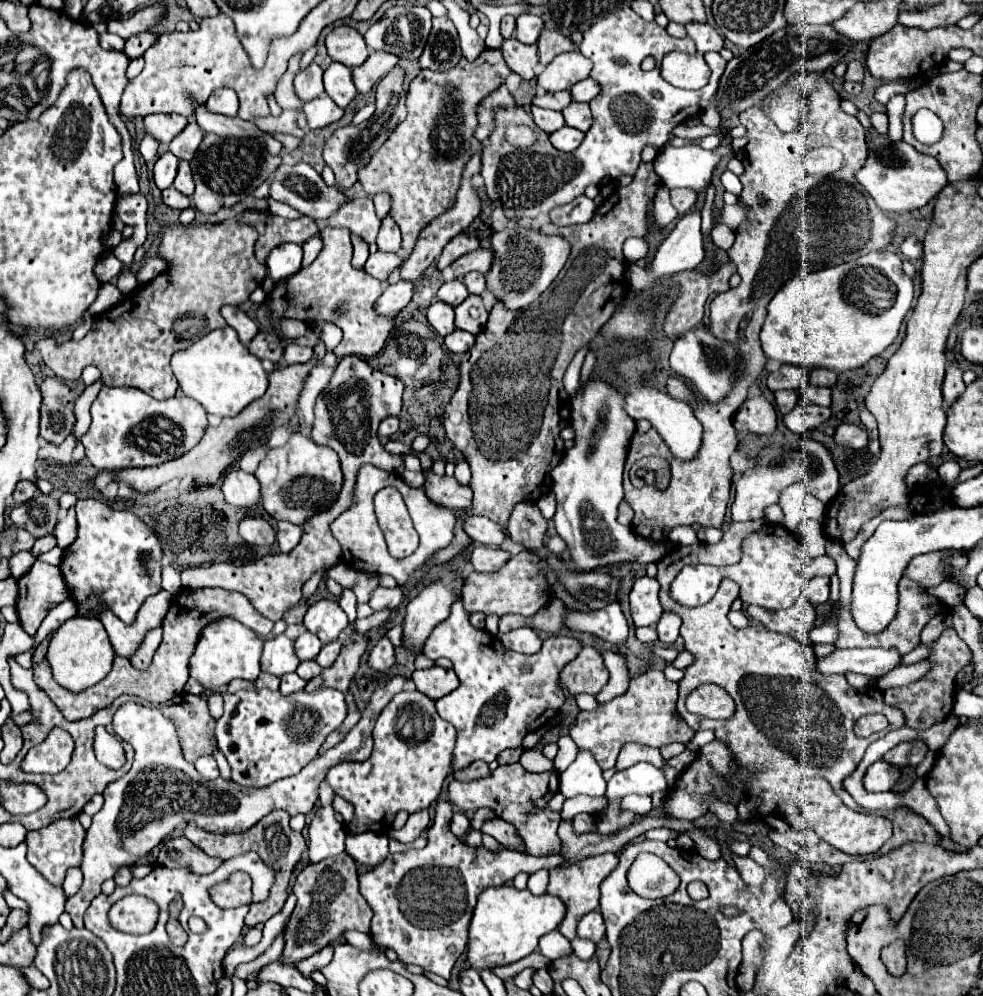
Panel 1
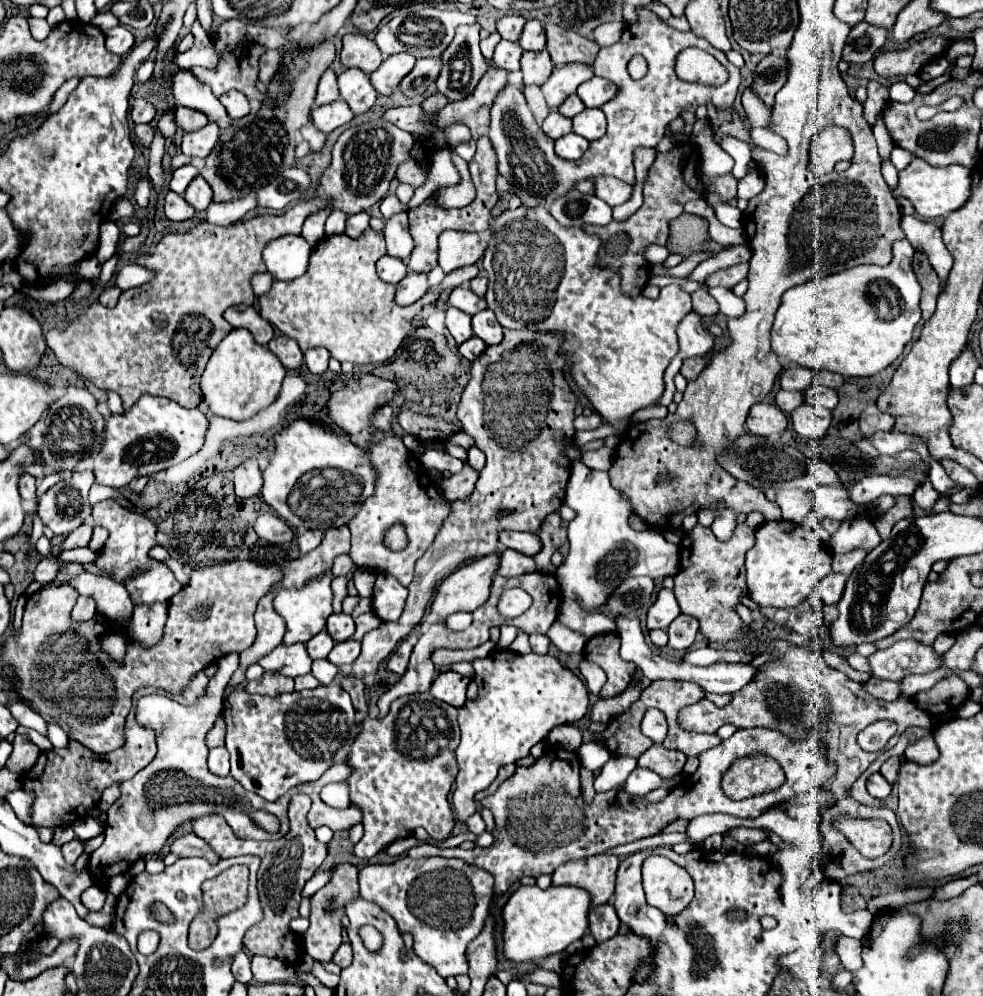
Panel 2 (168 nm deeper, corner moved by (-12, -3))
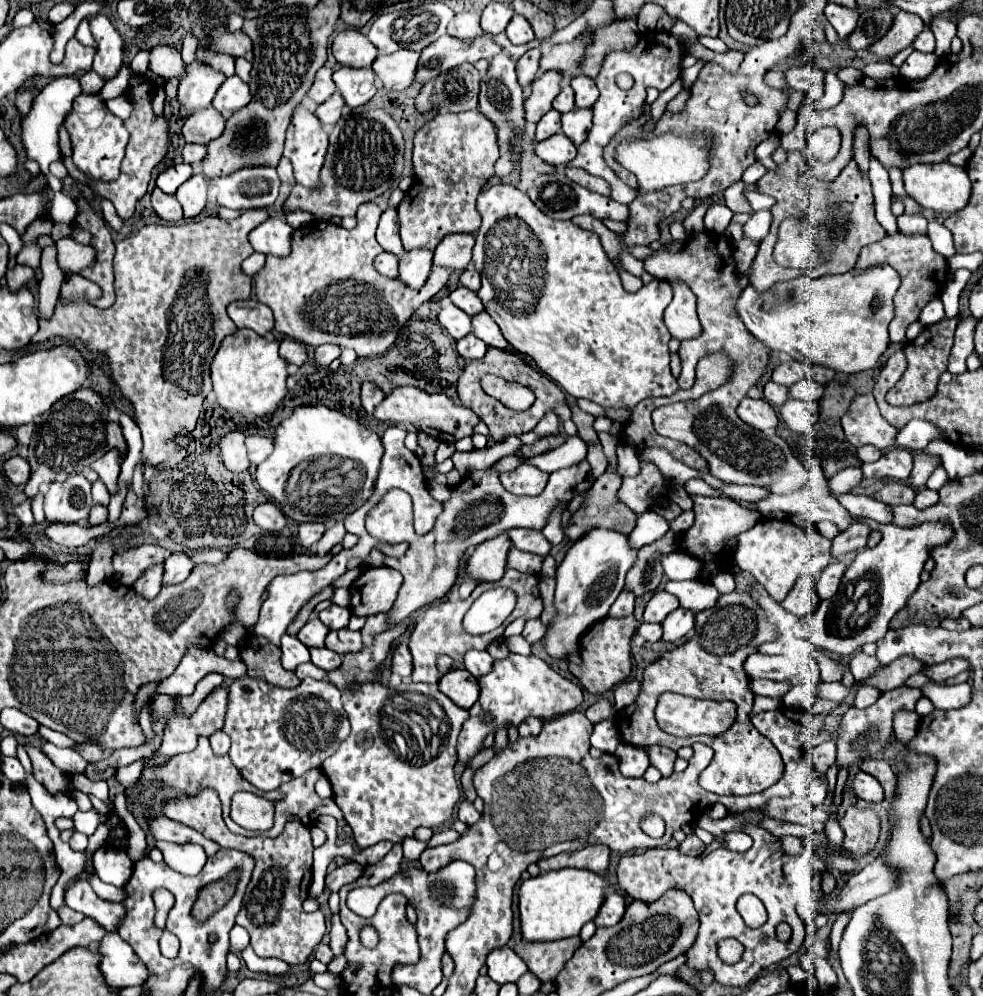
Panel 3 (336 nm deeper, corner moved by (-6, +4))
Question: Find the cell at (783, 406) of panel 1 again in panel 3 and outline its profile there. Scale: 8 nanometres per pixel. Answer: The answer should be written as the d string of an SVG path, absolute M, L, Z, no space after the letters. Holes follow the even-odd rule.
M768 381L768 383L764 385L764 397L766 397L766 401L768 401L770 405L780 407L780 405L786 403L786 399L790 397L790 393L788 393L788 387L778 385L778 383L774 383L774 381Z

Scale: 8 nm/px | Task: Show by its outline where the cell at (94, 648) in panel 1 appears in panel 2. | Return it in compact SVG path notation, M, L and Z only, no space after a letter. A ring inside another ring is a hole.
M114 632L102 640L104 652L108 652L116 662L122 662L126 646L128 646L128 640L126 640L126 636L122 636L122 632Z

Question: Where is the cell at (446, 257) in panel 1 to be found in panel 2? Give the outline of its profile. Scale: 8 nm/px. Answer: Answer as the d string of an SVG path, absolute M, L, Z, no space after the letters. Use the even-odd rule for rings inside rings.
M442 232L438 240L438 266L448 274L456 268L476 264L486 250L486 242L478 234Z

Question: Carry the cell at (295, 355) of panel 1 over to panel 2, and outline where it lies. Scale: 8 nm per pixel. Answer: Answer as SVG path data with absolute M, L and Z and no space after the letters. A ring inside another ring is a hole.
M310 348L304 352L304 360L310 372L314 374L324 374L328 368L328 360L330 360L330 352L326 348Z

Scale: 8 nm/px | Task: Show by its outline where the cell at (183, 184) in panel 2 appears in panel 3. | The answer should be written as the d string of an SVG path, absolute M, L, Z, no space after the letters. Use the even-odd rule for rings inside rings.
M178 163L178 165L172 165L172 167L168 167L166 171L162 171L160 175L158 175L158 181L156 181L156 185L164 191L164 193L176 193L176 189L186 181L186 179L190 179L192 177L192 165L188 165L188 163Z

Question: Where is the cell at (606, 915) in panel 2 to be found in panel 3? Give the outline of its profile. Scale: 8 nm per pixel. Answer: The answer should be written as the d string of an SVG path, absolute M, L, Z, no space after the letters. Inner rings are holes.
M620 891L616 893L608 893L604 897L604 903L600 907L600 913L594 917L594 923L596 927L612 927L616 925L622 915L624 915L624 895Z

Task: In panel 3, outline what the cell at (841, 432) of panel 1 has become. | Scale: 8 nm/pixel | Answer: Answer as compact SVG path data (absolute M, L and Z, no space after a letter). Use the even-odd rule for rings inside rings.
M912 419L902 429L898 429L894 445L900 449L908 449L908 451L920 451L932 439L944 439L944 437L932 423L922 421L922 419Z

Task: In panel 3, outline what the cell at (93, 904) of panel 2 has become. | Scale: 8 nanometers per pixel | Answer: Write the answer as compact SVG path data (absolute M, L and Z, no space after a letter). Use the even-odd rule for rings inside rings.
M98 877L92 879L92 889L100 899L106 899L106 901L122 901L124 899L124 889L122 887L108 885L108 883L100 881Z

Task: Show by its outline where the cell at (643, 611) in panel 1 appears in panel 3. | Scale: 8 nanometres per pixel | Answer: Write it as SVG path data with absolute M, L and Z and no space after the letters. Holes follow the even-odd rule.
M658 591L656 595L652 595L652 599L646 603L644 609L644 621L646 623L662 623L666 619L668 613L672 613L674 609L678 609L678 599L666 591Z

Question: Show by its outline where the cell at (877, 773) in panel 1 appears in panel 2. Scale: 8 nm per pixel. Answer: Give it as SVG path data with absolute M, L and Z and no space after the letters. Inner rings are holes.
M876 772L876 774L872 774L868 778L868 792L870 792L870 796L874 796L878 800L884 800L890 794L890 790L892 790L892 786L886 782L886 778L880 772Z

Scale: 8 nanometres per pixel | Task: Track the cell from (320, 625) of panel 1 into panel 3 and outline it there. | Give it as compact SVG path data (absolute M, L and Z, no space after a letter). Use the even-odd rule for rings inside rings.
M330 605L328 609L320 611L320 621L328 627L328 629L342 629L348 625L350 619L350 609L346 607L338 607L338 605Z

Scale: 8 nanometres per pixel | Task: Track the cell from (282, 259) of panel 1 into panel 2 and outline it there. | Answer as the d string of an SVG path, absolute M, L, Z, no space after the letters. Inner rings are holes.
M280 236L266 244L262 258L268 272L278 280L292 280L306 272L312 246L302 236Z

